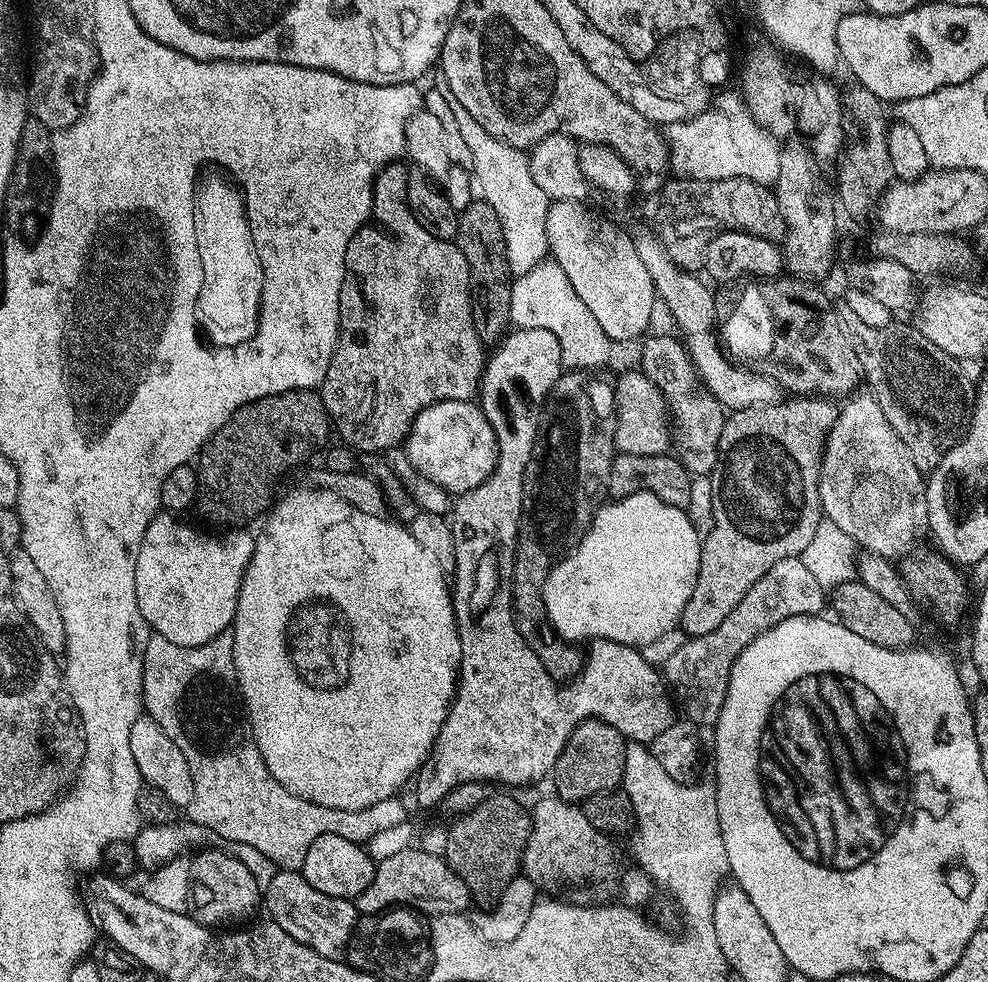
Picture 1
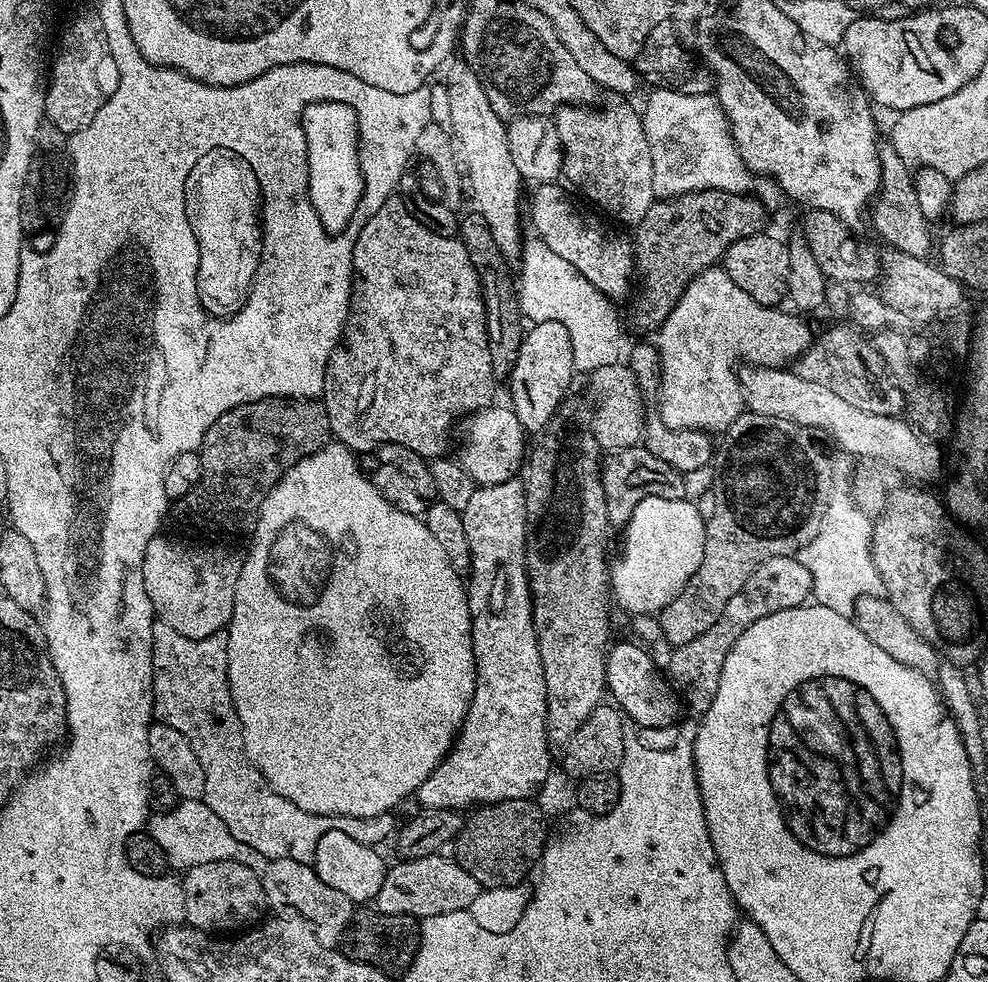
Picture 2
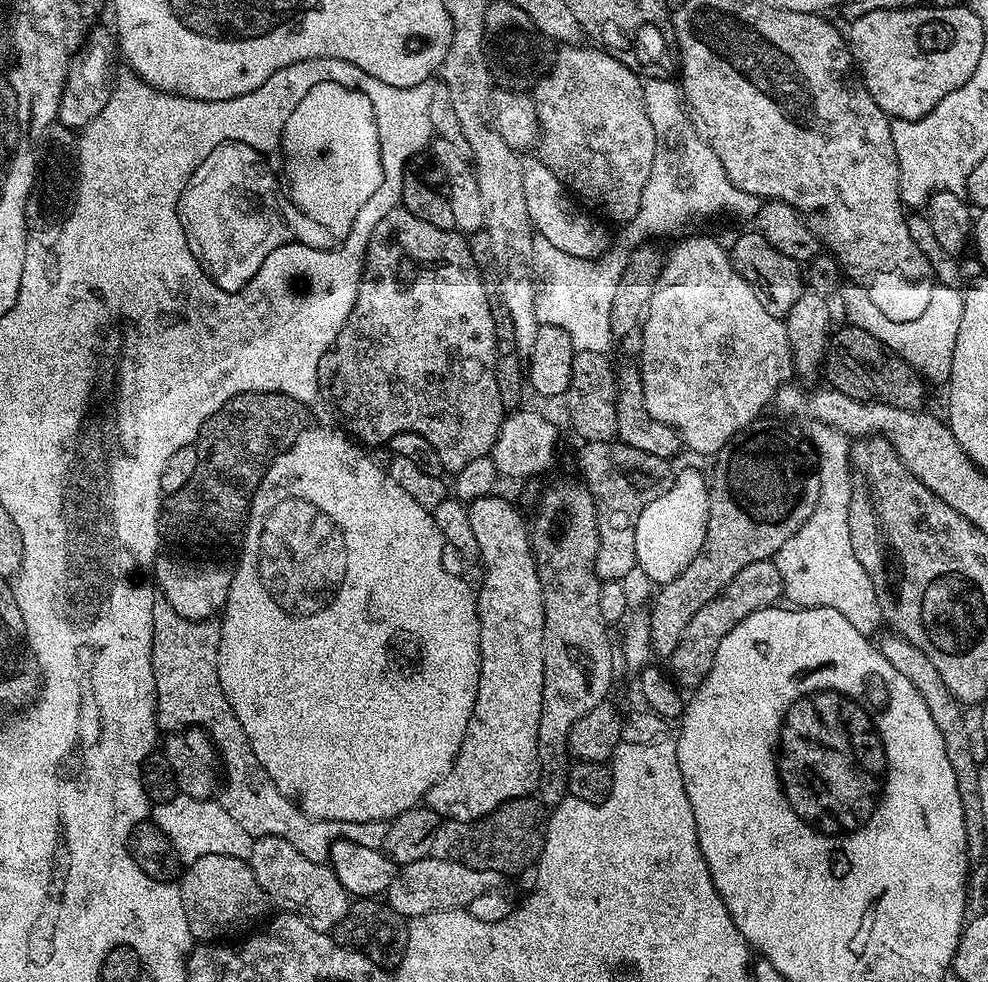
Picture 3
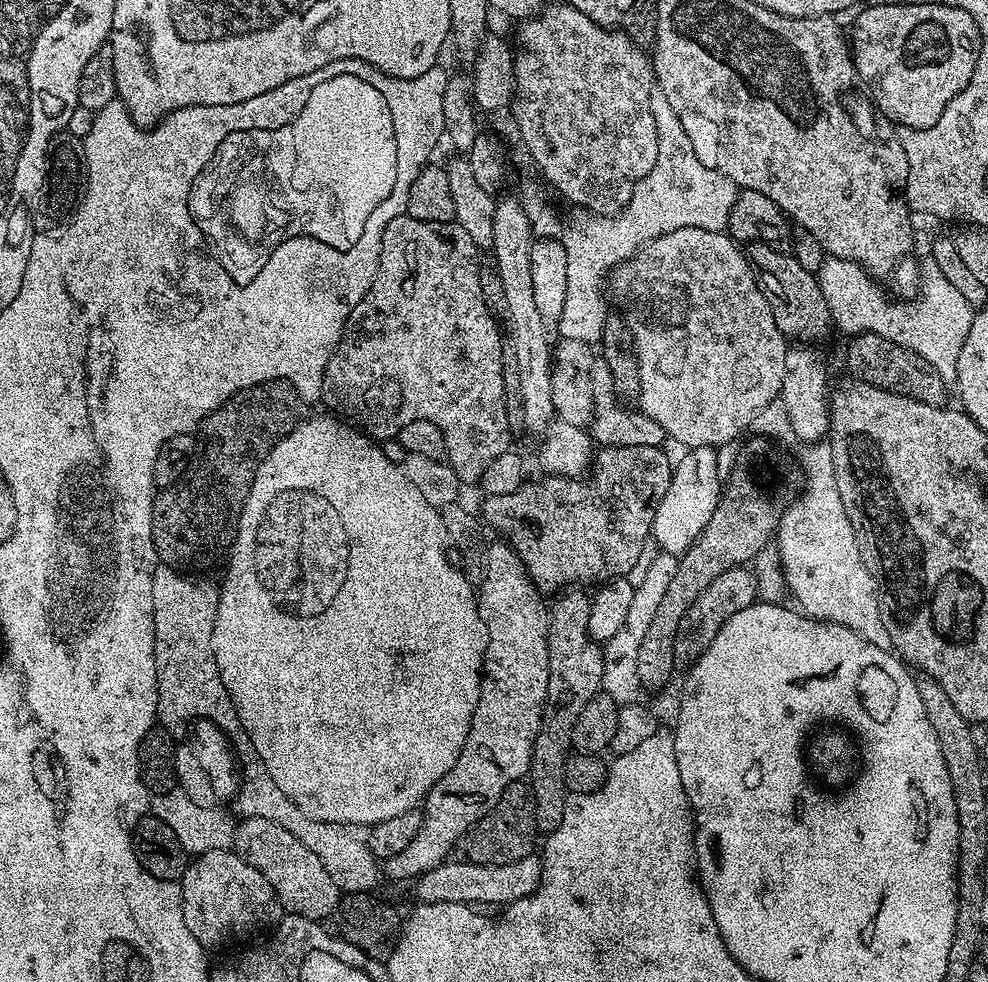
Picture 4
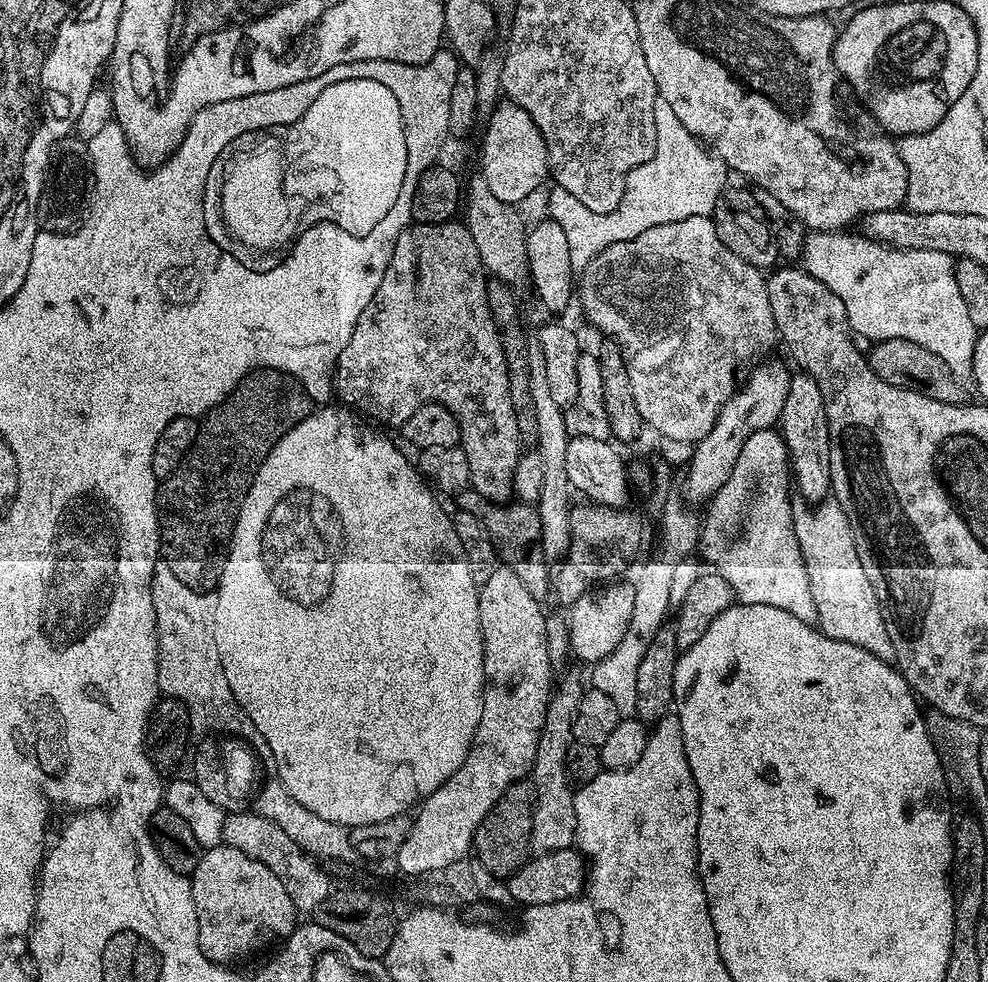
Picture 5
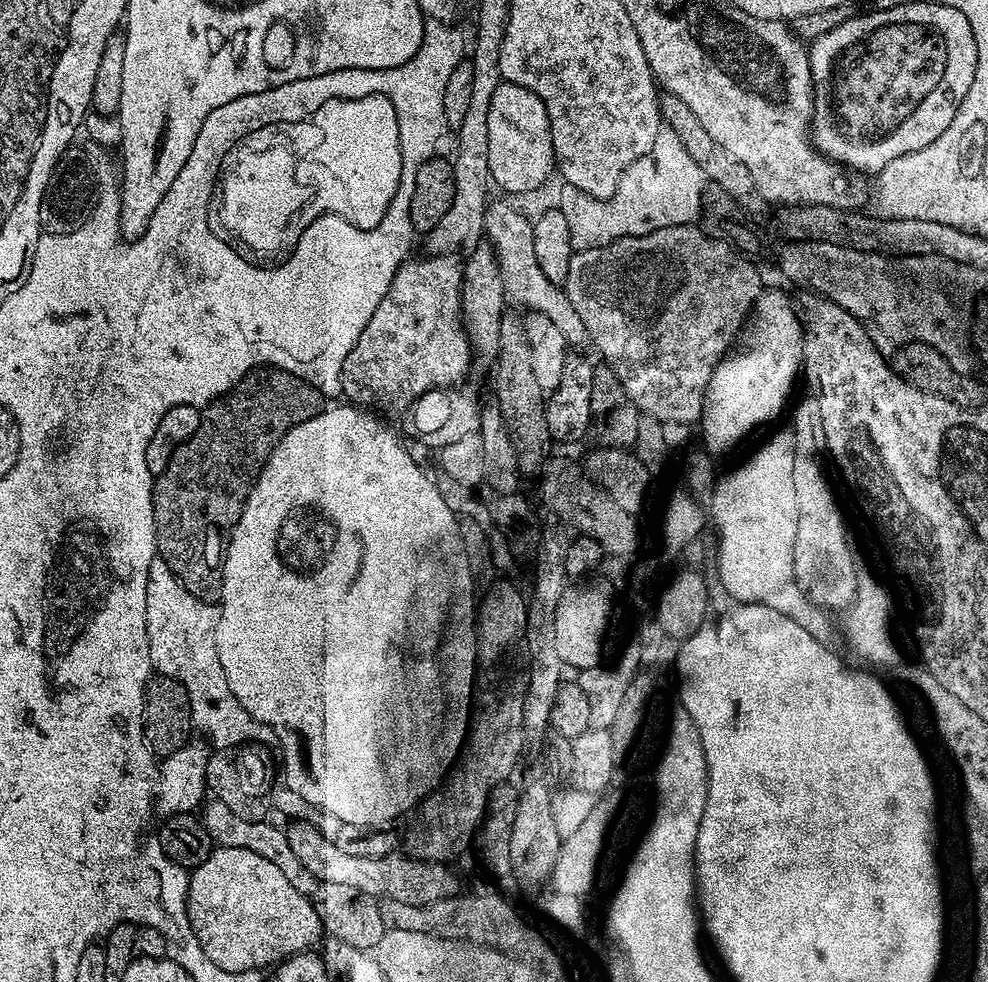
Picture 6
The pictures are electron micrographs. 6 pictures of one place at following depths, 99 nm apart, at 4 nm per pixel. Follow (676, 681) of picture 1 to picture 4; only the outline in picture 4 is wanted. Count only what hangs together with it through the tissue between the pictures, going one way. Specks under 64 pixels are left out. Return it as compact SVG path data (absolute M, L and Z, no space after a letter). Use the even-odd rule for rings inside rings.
M751 567L731 568L718 574L718 578L714 578L714 582L710 582L710 586L706 586L706 590L698 594L698 598L694 598L694 606L686 610L678 626L678 634L674 638L674 662L677 666L691 666L714 642L714 637L718 630L722 630L726 618L734 618L734 614L746 610L751 604L757 603L757 600L756 573Z

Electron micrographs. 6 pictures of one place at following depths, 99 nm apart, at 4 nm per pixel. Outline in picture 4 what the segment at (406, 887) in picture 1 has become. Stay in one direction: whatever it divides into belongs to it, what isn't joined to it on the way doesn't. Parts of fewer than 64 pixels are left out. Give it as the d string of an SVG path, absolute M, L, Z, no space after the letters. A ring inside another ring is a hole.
M536 854L520 858L517 862L506 863L503 866L486 866L469 860L461 861L444 861L434 870L426 871L417 877L414 884L418 896L416 898L421 903L427 904L434 904L438 901L469 906L490 904L504 908L511 906L515 901L529 897L543 883L543 859Z

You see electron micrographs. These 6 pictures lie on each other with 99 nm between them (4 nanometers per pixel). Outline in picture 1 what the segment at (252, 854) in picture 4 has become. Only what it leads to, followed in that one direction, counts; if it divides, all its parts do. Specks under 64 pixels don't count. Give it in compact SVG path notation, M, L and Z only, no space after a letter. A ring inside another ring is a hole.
M278 870L274 874L262 896L263 903L268 903L268 912L271 919L290 938L310 946L322 958L339 960L347 953L348 943L358 919L356 905L346 898L334 898L330 894L322 894L322 890L314 890L310 882L306 882L303 871Z

